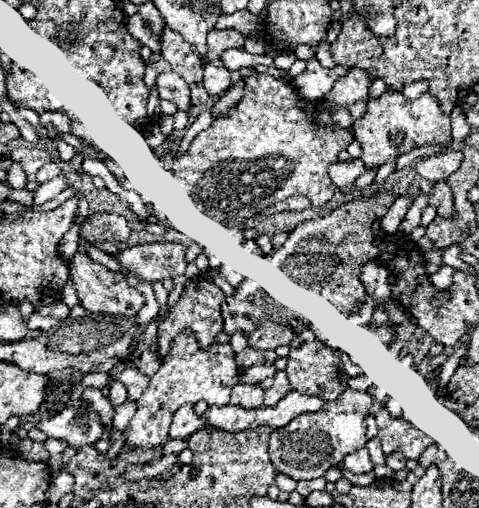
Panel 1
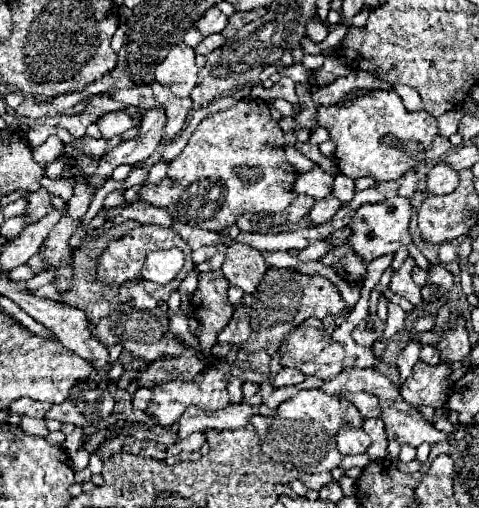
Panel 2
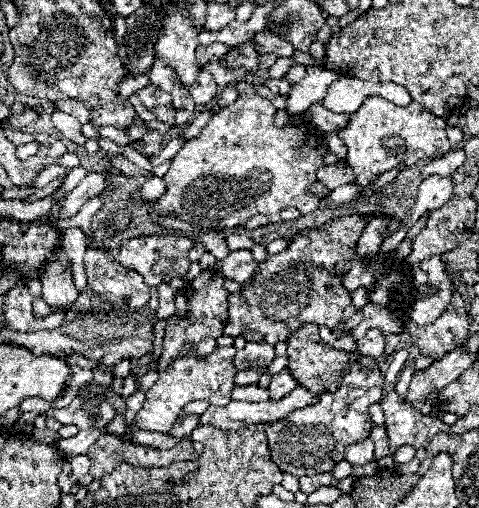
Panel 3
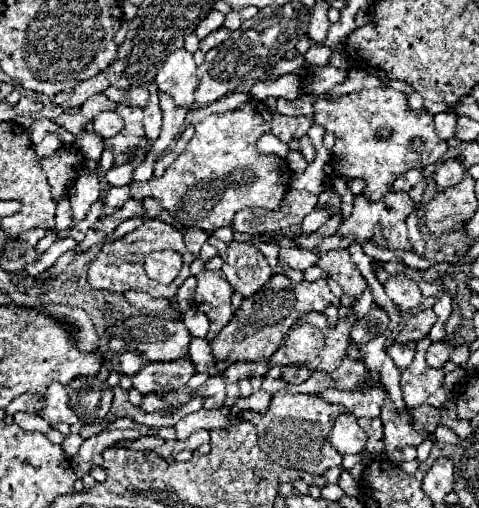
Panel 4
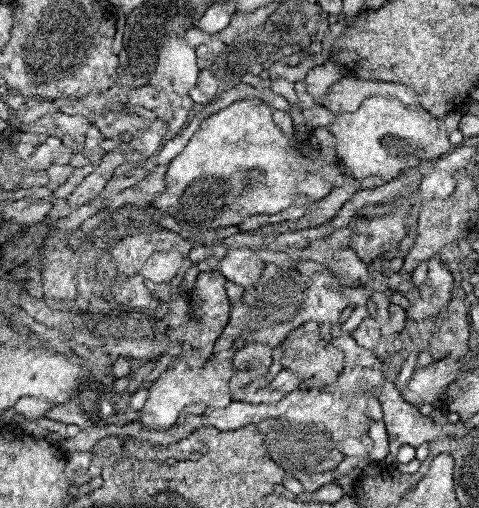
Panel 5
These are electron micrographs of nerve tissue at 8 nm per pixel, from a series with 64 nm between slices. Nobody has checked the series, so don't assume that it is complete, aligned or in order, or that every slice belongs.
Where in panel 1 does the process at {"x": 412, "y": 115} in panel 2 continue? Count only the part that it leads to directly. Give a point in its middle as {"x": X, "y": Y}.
{"x": 392, "y": 126}

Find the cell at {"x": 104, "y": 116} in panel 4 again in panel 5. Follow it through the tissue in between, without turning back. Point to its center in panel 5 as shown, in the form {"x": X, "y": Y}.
{"x": 131, "y": 123}

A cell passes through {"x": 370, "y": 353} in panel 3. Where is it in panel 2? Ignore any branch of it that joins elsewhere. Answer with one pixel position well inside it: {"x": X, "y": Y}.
{"x": 367, "y": 333}

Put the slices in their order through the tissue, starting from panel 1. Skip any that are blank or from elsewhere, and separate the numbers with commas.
1, 3, 5, 2, 4

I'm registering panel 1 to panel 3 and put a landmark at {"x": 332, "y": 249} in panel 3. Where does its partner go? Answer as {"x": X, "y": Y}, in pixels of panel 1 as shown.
{"x": 341, "y": 239}

